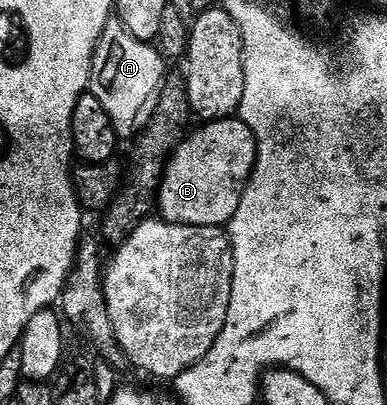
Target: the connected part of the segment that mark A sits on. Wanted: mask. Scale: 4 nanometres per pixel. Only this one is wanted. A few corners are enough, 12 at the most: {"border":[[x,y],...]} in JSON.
{"border":[[108,22],[92,56],[90,92],[117,138],[148,128],[165,58]]}

